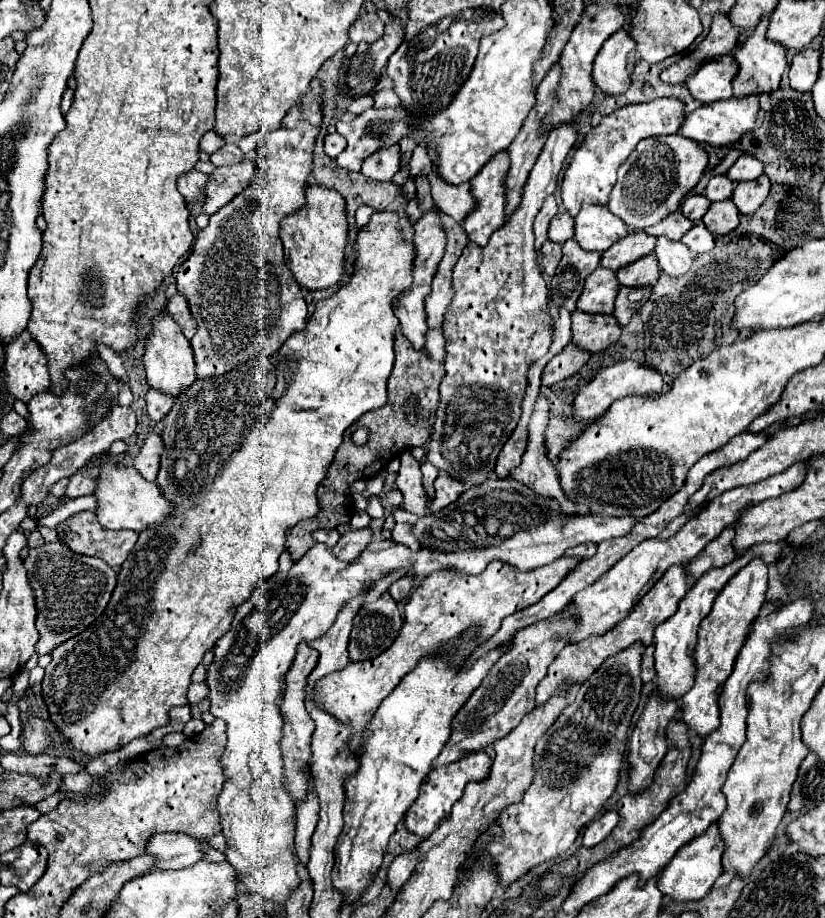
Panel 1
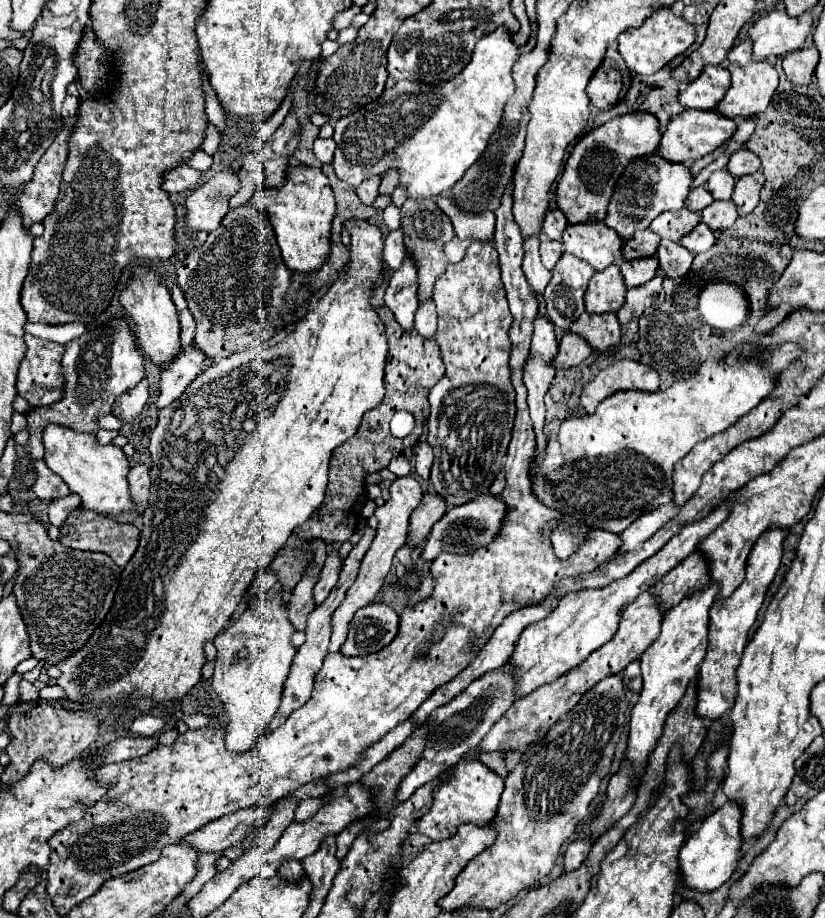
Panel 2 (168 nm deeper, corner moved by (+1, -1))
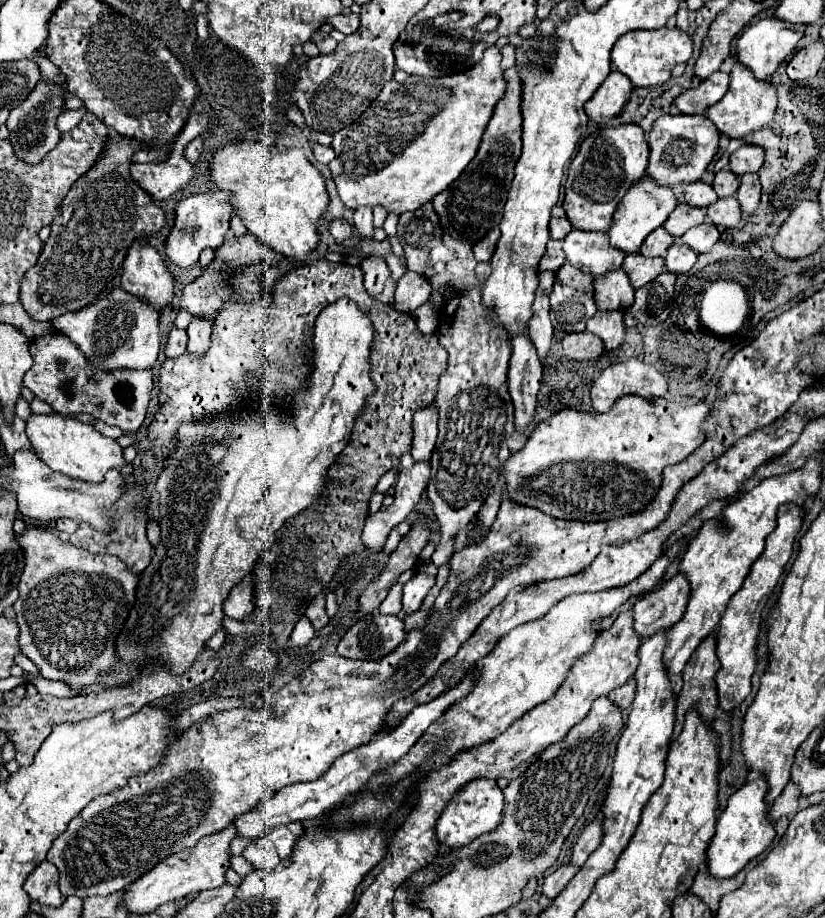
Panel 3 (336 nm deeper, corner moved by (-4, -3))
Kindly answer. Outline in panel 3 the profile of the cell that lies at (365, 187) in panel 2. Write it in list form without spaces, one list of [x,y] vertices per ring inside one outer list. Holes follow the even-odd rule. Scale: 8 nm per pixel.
[[[361,206],[353,212],[353,228],[359,238],[371,238],[373,234],[373,212],[369,206]]]

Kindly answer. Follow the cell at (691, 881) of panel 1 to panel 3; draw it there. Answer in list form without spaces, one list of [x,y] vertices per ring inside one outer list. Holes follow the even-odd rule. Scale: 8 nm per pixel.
[[[763,776],[749,780],[731,798],[717,820],[717,832],[707,850],[707,870],[715,878],[735,876],[751,858],[759,856],[775,838],[775,824],[769,820],[769,806],[765,802],[769,786]]]

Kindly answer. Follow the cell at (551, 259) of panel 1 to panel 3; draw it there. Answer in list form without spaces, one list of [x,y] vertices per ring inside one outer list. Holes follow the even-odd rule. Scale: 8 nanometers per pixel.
[[[549,240],[547,242],[547,250],[543,254],[543,258],[539,260],[539,270],[557,270],[565,264],[565,254],[561,250],[561,242],[557,240]]]

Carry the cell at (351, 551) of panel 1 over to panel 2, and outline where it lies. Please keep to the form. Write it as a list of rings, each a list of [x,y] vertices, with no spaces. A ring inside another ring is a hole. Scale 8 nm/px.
[[[330,550],[328,552],[328,558],[326,558],[326,564],[320,572],[320,578],[314,586],[314,602],[316,604],[322,604],[328,596],[328,592],[336,586],[338,582],[338,574],[340,574],[340,566],[344,564],[344,558],[340,556],[338,550]]]

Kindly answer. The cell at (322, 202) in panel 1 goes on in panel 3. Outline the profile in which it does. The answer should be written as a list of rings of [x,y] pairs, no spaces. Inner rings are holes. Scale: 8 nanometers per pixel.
[[[227,142],[221,148],[213,150],[213,158],[209,160],[209,178],[217,190],[231,192],[229,204],[233,206],[235,214],[243,220],[249,232],[253,232],[263,244],[273,248],[275,252],[295,258],[295,250],[301,254],[309,254],[315,250],[319,236],[317,236],[317,222],[321,214],[327,210],[329,196],[325,190],[325,180],[319,170],[305,158],[299,148],[283,148],[283,146],[265,146],[261,142]]]

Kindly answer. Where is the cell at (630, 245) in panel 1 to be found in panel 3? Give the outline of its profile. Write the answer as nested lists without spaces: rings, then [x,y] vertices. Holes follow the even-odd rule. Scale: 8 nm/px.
[[[657,228],[657,232],[651,232],[645,240],[645,244],[641,246],[641,254],[647,258],[653,256],[665,256],[667,248],[675,242],[675,236],[671,236],[665,228]]]

